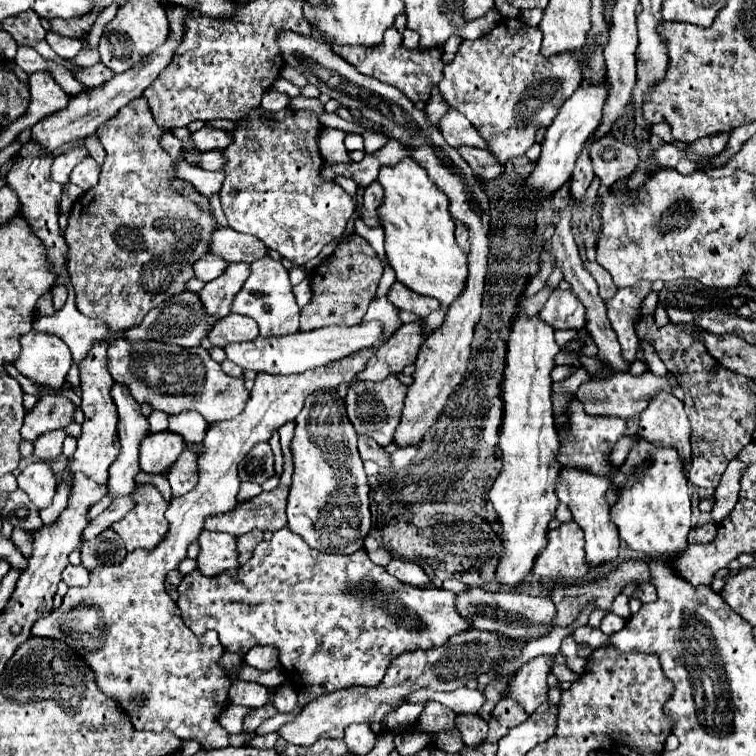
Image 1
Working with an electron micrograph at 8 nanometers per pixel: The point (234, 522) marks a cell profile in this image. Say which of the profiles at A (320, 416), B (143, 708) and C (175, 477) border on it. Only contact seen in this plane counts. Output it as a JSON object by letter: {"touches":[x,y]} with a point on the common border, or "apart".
{"A":{"touches":[286,506]},"B":{"touches":[216,515]},"C":"apart"}

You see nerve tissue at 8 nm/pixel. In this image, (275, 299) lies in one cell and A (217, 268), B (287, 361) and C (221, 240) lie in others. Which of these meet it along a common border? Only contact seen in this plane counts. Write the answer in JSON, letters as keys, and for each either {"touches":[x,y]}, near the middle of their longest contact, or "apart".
{"A":"apart","B":{"touches":[277,335]},"C":{"touches":[258,259]}}

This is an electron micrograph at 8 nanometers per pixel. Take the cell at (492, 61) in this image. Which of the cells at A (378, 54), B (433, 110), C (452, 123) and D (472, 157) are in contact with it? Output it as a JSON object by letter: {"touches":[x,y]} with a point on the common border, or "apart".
{"A":{"touches":[442,75]},"B":{"touches":[442,97]},"C":{"touches":[471,124]},"D":{"touches":[495,158]}}

